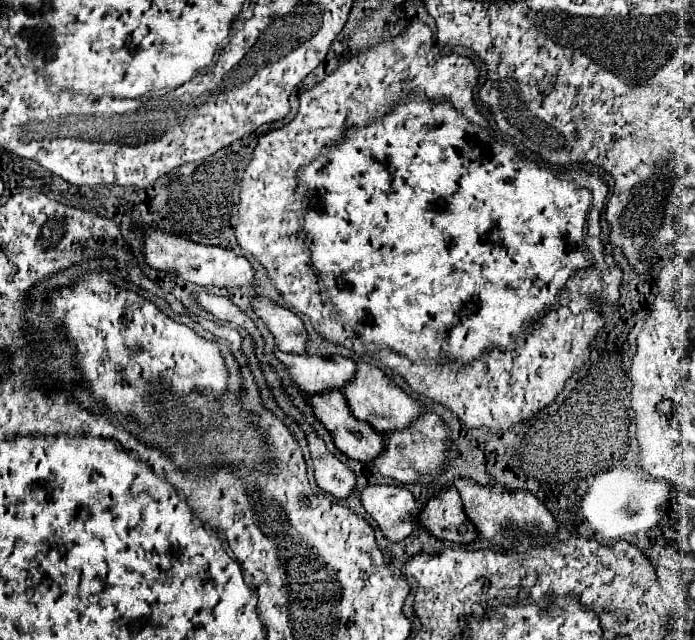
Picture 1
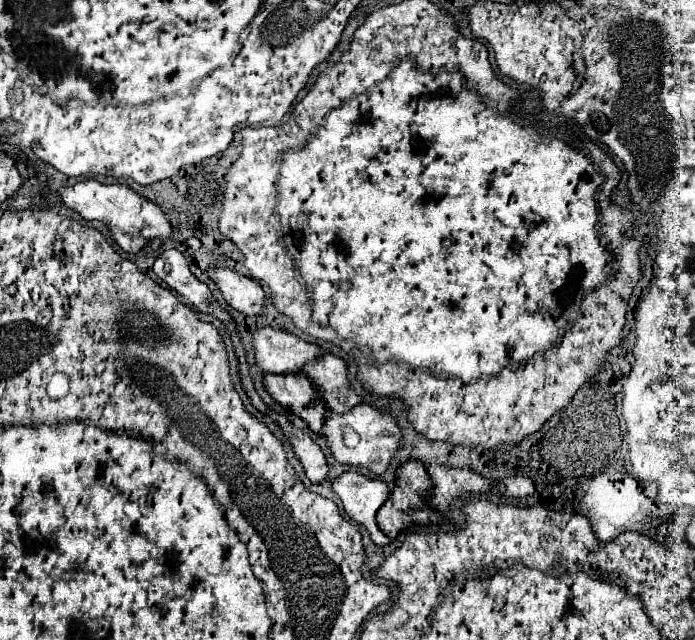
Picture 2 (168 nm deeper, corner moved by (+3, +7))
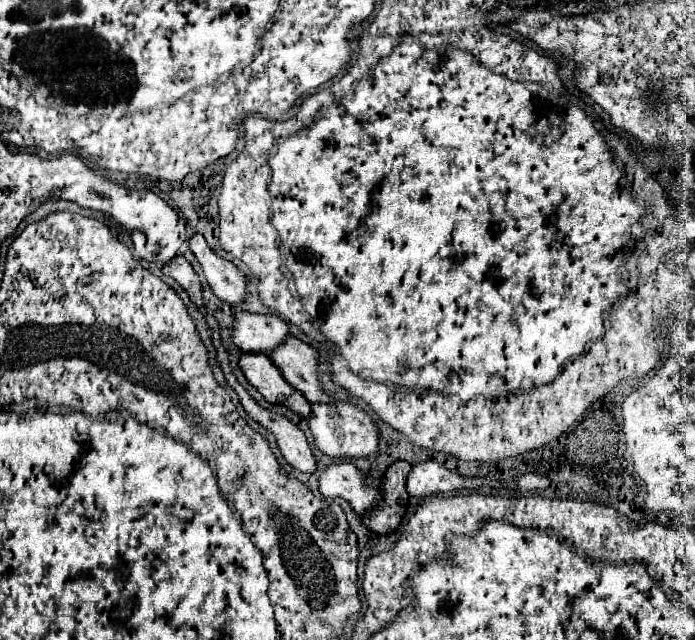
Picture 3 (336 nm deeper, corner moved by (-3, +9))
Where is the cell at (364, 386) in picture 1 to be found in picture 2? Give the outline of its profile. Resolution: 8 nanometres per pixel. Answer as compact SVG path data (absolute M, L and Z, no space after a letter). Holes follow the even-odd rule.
M326 353L316 361L308 361L308 365L300 371L316 385L324 407L332 413L342 415L362 403L362 399L348 385L348 369L340 357Z

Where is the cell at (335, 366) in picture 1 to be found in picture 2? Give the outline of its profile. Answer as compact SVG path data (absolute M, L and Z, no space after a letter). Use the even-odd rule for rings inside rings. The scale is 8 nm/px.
M270 325L260 327L252 335L254 357L260 369L268 373L296 373L312 359L318 359L326 351L318 345L306 343L300 337L274 329Z

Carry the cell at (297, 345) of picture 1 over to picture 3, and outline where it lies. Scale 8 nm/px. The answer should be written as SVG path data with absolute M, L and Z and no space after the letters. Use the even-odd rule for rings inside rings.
M196 233L190 239L190 251L200 261L206 281L218 299L222 299L230 305L244 303L250 281L234 263L216 255L200 233Z

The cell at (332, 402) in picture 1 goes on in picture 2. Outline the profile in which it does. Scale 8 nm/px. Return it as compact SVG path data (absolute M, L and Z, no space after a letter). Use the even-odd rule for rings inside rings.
M264 373L262 377L266 391L270 397L280 403L282 407L294 411L298 417L306 421L310 431L320 433L328 409L324 407L320 393L310 383L310 379L302 373L288 373L288 375L276 375L276 373Z

